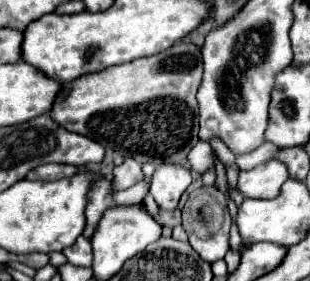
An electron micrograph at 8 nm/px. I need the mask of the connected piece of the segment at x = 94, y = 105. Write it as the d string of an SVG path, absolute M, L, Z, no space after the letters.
M175 43L163 53L135 59L125 65L105 69L101 73L91 73L77 77L65 85L53 101L51 111L47 113L61 127L85 135L93 141L99 141L113 153L123 157L133 157L139 163L183 163L193 145L193 127L199 119L199 105L195 93L201 85L203 61L199 57L199 47L193 43Z

